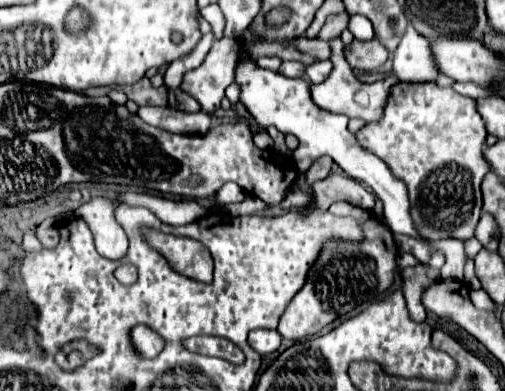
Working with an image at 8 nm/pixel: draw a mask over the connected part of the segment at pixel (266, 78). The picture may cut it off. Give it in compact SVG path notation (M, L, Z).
M242 56L236 64L234 82L240 86L240 102L248 108L248 112L254 116L254 120L262 126L276 126L282 134L294 134L300 140L300 146L292 152L292 158L296 162L296 168L300 172L306 172L310 164L320 156L330 156L348 176L354 180L366 184L372 188L376 198L384 204L384 218L394 234L412 236L416 240L422 240L418 230L414 228L414 220L410 216L410 200L408 200L408 188L404 180L398 180L390 168L384 164L382 158L372 156L372 152L366 152L356 140L356 136L348 130L348 118L330 114L326 110L320 110L312 98L310 98L310 82L304 78L288 78L274 70L260 70L252 58Z

